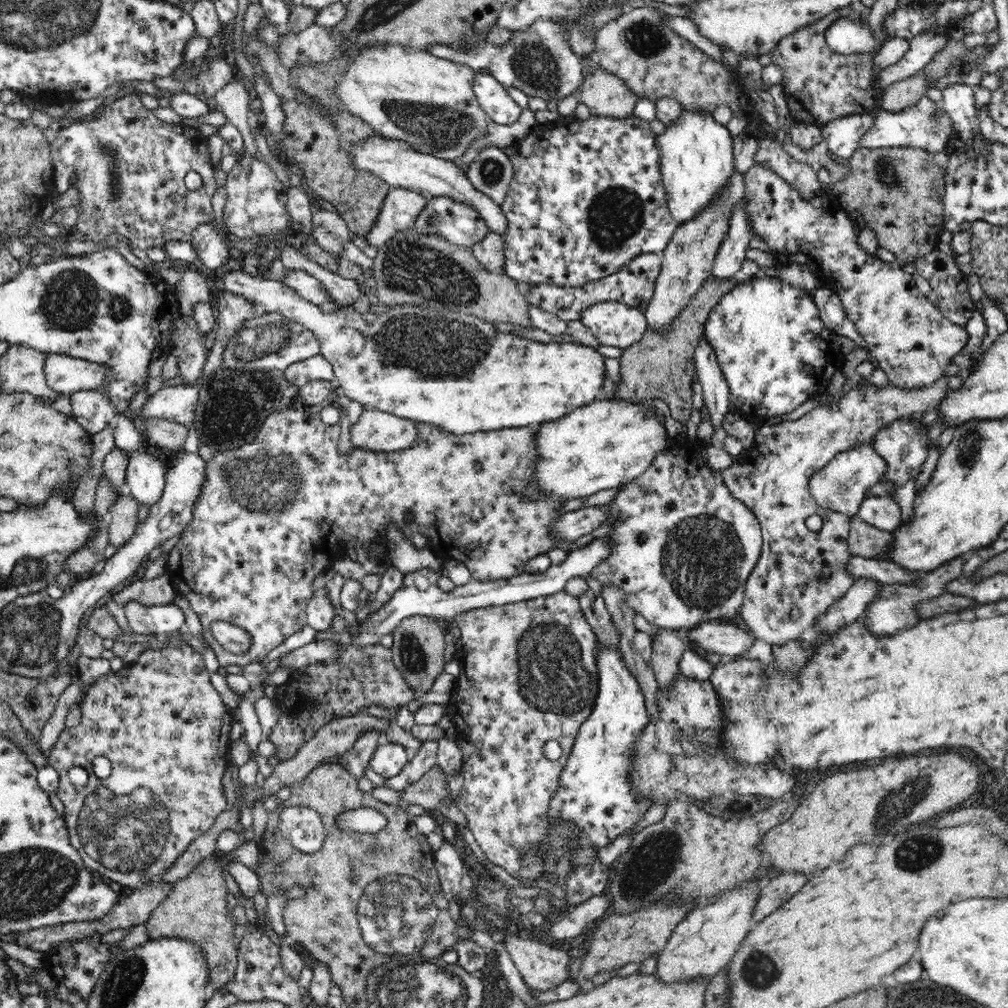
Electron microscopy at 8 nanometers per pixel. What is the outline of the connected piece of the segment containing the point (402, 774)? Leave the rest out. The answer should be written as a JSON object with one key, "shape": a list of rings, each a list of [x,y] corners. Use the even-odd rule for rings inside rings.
{"shape":[[[438,741],[422,742],[418,750],[411,754],[408,764],[396,776],[386,778],[382,786],[400,791],[420,780],[420,777],[437,764],[436,754],[438,754]]]}

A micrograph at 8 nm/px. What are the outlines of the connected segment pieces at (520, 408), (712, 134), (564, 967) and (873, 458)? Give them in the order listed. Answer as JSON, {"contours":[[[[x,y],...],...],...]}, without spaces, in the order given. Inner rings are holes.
{"contours":[[[[242,269],[227,272],[224,284],[232,294],[262,304],[267,312],[281,312],[304,329],[312,330],[320,341],[320,355],[333,367],[341,397],[415,424],[434,425],[458,436],[501,428],[522,428],[528,424],[558,420],[603,394],[604,356],[590,346],[535,342],[513,333],[500,332],[488,320],[418,305],[390,307],[371,324],[352,306],[342,306],[337,313],[325,313],[283,281],[270,280],[263,275],[252,276]]],[[[685,109],[674,126],[667,128],[664,134],[657,136],[657,145],[661,152],[660,168],[665,188],[668,210],[678,226],[697,217],[707,209],[729,185],[731,176],[736,173],[732,155],[732,136],[713,116],[704,111],[690,111]]],[[[506,933],[502,945],[530,989],[546,992],[568,978],[567,950],[554,950],[542,943],[540,937],[526,940],[513,933]]],[[[872,444],[858,445],[846,452],[839,452],[826,468],[814,473],[809,480],[809,491],[818,506],[849,517],[854,516],[858,512],[860,502],[866,498],[866,490],[880,482],[880,476],[886,473],[886,470],[886,462],[874,451]]]]}

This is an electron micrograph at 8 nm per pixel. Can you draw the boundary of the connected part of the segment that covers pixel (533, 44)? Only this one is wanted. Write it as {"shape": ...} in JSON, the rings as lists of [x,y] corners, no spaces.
{"shape":[[[538,19],[526,30],[512,32],[509,40],[501,46],[482,43],[469,51],[458,51],[450,45],[432,45],[426,50],[438,58],[468,64],[476,71],[488,68],[506,88],[514,86],[529,97],[538,97],[546,103],[550,100],[558,103],[564,97],[578,94],[586,78],[583,59],[572,52],[562,27],[552,20]]]}

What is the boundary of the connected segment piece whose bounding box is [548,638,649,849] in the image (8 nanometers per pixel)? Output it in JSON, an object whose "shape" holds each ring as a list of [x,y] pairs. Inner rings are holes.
{"shape":[[[596,638],[598,650],[596,650],[596,667],[598,667],[598,694],[592,706],[590,716],[582,722],[578,729],[572,752],[569,754],[566,766],[560,775],[560,784],[550,800],[548,817],[562,817],[566,821],[572,821],[574,826],[580,828],[582,836],[578,840],[578,847],[593,846],[598,849],[606,847],[609,842],[621,836],[622,833],[636,825],[640,817],[649,809],[643,804],[642,799],[630,793],[632,781],[628,775],[630,768],[630,756],[634,754],[634,742],[642,728],[648,722],[649,713],[645,708],[645,696],[639,682],[632,676],[631,670],[624,662],[619,645],[607,646]]]}

